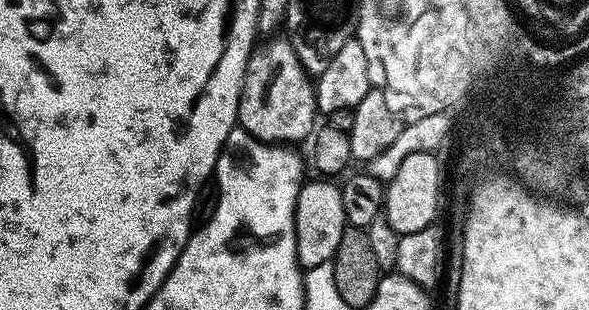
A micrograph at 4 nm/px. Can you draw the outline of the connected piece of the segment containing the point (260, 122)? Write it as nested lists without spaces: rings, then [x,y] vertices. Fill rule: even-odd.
[[[288,39],[273,40],[270,44],[254,47],[253,55],[249,57],[249,65],[245,71],[245,81],[241,91],[241,101],[237,111],[237,122],[244,132],[250,132],[264,144],[276,146],[297,146],[300,140],[308,141],[314,131],[313,119],[318,119],[317,93],[314,81],[299,62],[295,50]]]

